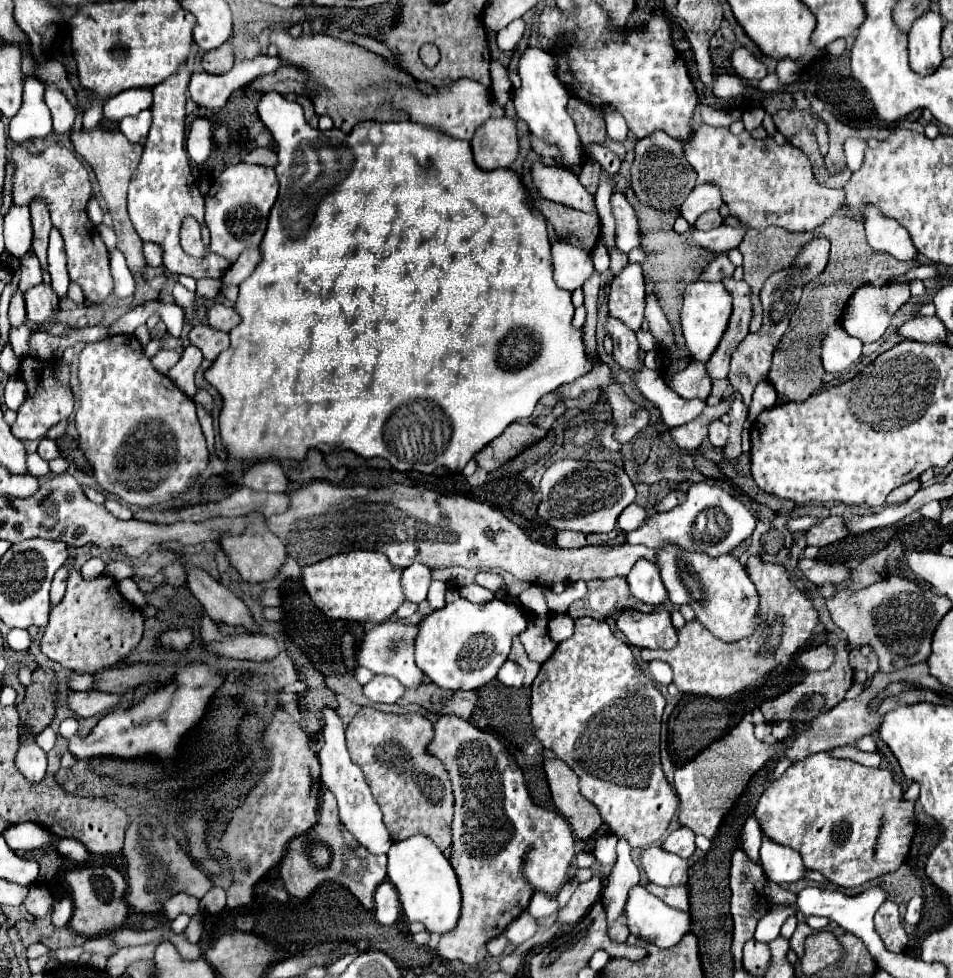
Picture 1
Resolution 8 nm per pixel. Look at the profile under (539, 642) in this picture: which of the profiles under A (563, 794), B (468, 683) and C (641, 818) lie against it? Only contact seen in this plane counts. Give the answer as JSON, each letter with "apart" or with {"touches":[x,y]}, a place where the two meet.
{"A":"apart","B":{"touches":[526,626]},"C":{"touches":[551,655]}}

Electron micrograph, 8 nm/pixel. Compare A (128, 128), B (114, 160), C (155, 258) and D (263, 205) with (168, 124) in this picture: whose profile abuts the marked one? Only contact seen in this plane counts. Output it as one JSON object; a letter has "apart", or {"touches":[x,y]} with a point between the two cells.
{"A":{"touches":[150,126]},"B":{"touches":[126,197]},"C":{"touches":[159,246]},"D":{"touches":[221,256]}}

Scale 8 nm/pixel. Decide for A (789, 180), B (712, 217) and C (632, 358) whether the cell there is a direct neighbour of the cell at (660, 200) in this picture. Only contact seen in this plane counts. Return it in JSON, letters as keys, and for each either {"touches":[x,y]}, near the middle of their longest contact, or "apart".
{"A":{"touches":[689,163]},"B":"apart","C":"apart"}

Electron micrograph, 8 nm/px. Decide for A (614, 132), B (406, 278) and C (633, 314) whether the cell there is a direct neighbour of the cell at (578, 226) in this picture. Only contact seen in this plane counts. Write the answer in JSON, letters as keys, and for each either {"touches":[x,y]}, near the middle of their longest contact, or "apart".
{"A":"apart","B":{"touches":[534,206]},"C":"apart"}

